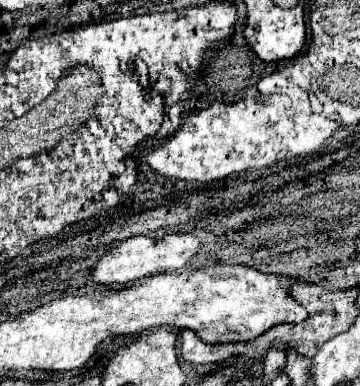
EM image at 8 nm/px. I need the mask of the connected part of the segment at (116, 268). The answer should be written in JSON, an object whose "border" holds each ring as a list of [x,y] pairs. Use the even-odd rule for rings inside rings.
{"border":[[[168,234],[162,240],[154,240],[148,236],[132,236],[124,242],[120,242],[114,250],[94,266],[94,282],[98,284],[128,284],[132,280],[146,278],[156,272],[168,272],[168,270],[178,270],[184,268],[192,256],[198,254],[202,242],[194,234]]]}

